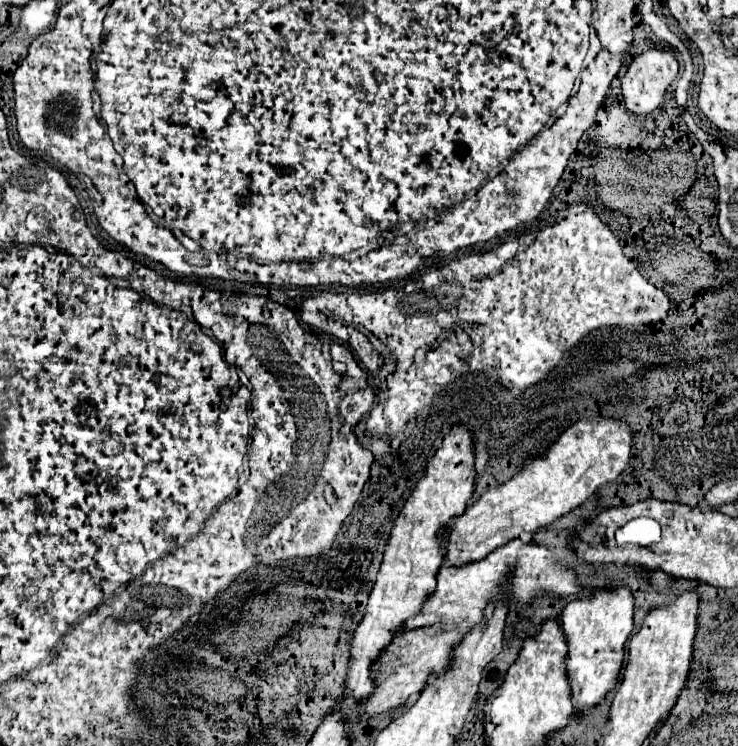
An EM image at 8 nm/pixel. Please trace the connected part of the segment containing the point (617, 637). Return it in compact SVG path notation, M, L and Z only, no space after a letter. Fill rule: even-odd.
M622 586L610 592L600 590L594 592L592 596L576 598L568 602L568 606L564 608L560 616L560 628L568 644L566 674L576 712L596 708L600 700L616 686L624 662L624 644L634 628L632 608L634 608L632 592L630 588Z

